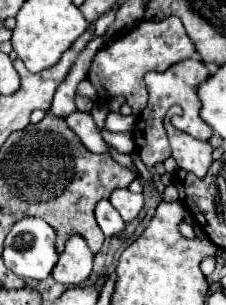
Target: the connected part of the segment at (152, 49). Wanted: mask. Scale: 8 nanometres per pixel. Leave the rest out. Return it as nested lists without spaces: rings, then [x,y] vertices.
[[[169,16],[161,22],[139,22],[133,30],[113,40],[113,44],[101,48],[89,70],[89,80],[97,88],[99,98],[125,96],[127,104],[133,108],[133,114],[141,114],[147,104],[147,86],[143,76],[147,72],[165,72],[169,66],[187,60],[195,54],[195,44],[187,36],[181,20],[177,16]]]

